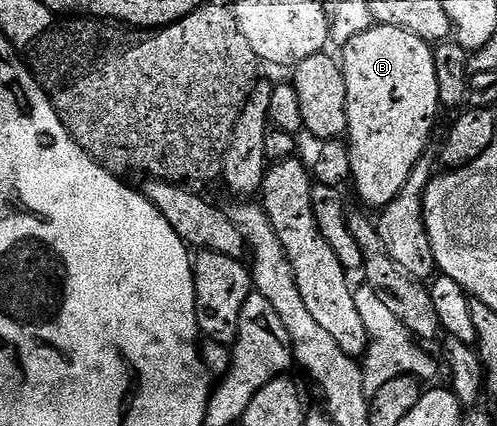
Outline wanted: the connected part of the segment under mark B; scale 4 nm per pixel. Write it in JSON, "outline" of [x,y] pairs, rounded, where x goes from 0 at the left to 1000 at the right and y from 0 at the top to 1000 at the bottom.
{"outline":[[[757,56],[740,66],[728,80],[704,89],[704,99],[690,106],[692,141],[688,157],[692,162],[692,190],[696,192],[696,268],[700,270],[700,305],[696,312],[696,336],[704,352],[704,415],[706,439],[716,439],[716,451],[724,458],[724,469],[732,479],[742,479],[751,493],[775,488],[787,469],[817,437],[817,418],[833,399],[837,383],[845,378],[847,366],[863,354],[865,338],[861,326],[869,319],[869,308],[877,300],[877,270],[889,263],[885,232],[881,230],[881,171],[873,160],[873,113],[871,106],[859,103],[841,80],[825,80],[825,70],[801,70],[801,61],[777,61],[775,56]]]}

